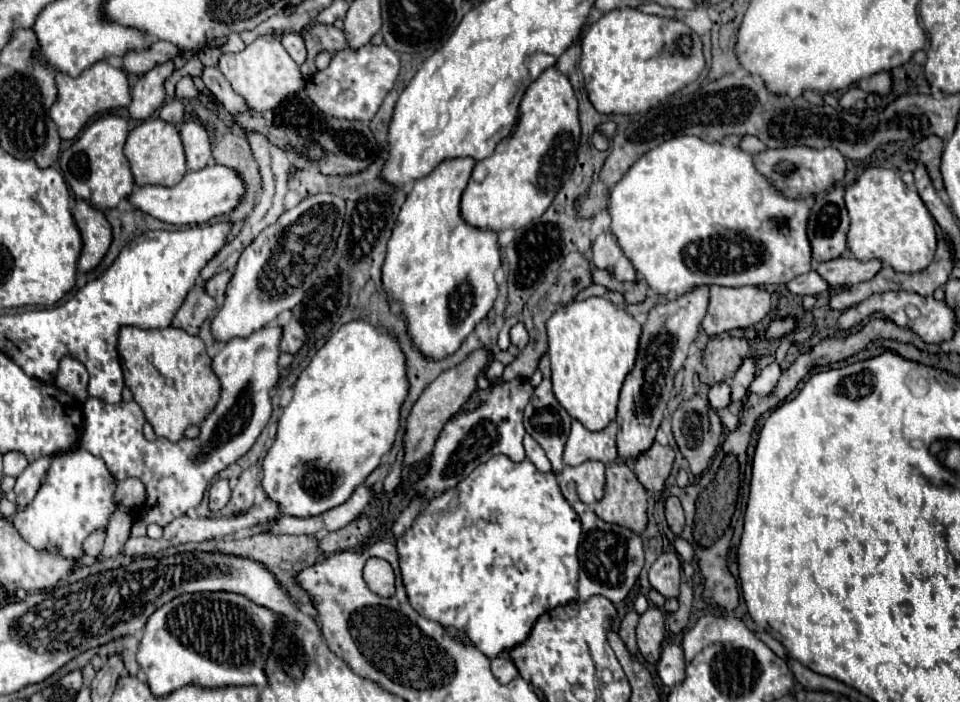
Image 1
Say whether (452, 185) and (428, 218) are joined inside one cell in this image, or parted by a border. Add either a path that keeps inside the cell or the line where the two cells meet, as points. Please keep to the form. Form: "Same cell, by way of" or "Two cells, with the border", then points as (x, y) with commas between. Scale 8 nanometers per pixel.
Same cell, by way of (435, 185)

